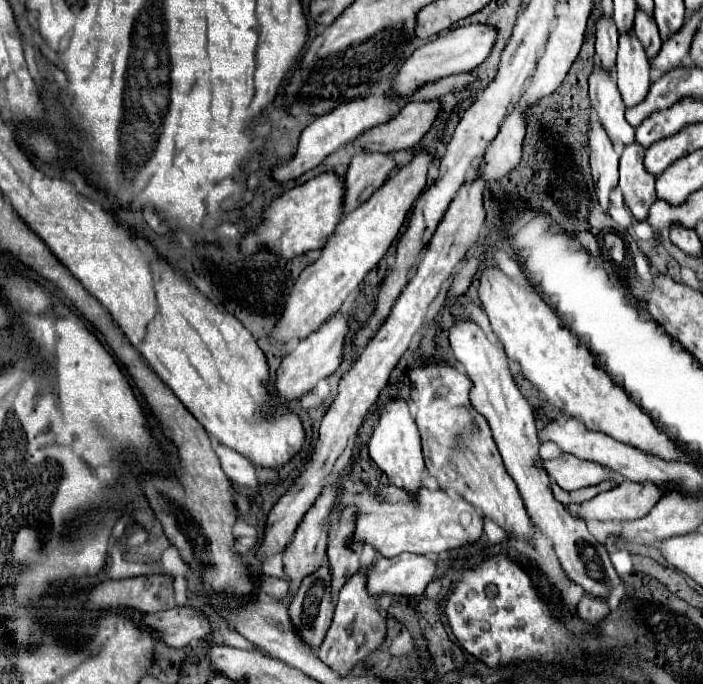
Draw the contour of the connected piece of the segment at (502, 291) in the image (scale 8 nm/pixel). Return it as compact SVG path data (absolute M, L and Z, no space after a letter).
M484 268L480 272L478 298L488 314L494 334L504 344L506 354L518 360L522 374L568 418L582 420L590 430L604 432L664 460L678 460L682 456L676 444L650 422L648 414L642 412L618 384L612 382L612 378L596 364L590 350L562 326L554 310L550 310L550 306L528 286L522 286L500 268Z

